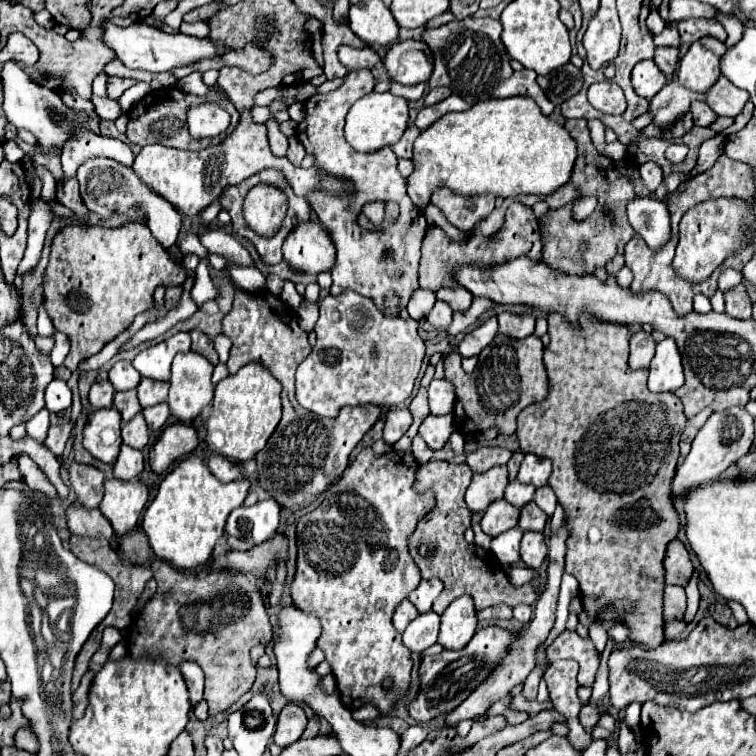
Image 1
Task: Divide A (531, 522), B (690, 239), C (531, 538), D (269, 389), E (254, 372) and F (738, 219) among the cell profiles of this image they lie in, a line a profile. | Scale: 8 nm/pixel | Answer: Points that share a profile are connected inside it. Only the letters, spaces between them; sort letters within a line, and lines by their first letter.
A
B F
C
D E

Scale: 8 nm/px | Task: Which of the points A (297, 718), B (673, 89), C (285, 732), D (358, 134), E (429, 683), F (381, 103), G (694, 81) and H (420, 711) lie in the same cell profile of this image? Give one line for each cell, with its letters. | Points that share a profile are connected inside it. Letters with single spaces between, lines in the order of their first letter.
A C
B
D F
E H
G

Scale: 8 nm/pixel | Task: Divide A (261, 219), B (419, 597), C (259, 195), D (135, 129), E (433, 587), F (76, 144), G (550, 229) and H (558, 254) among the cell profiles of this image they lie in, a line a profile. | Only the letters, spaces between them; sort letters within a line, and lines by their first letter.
A C
B E
D
F
G H

